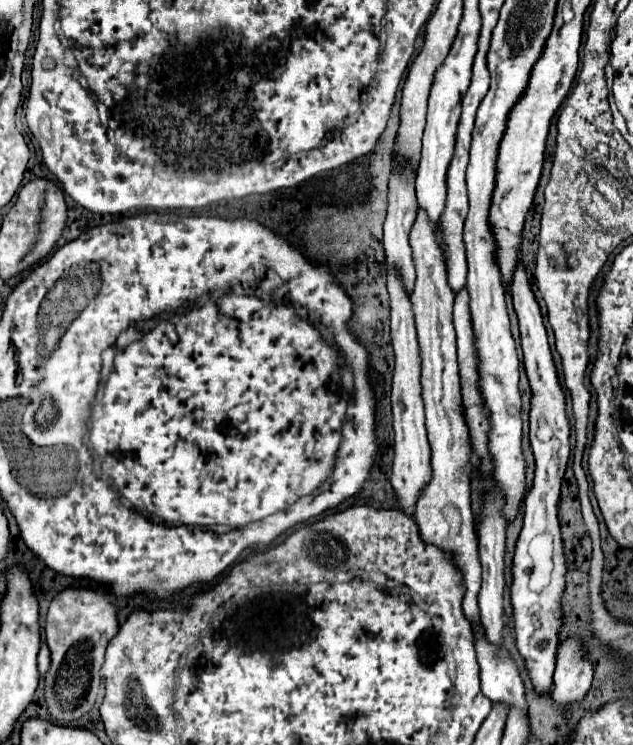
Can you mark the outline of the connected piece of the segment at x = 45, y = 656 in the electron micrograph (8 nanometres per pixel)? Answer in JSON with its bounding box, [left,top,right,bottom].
[37,645,50,678]

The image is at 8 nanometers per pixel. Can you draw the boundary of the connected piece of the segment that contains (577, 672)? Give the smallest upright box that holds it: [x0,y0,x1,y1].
[551,639,593,709]

